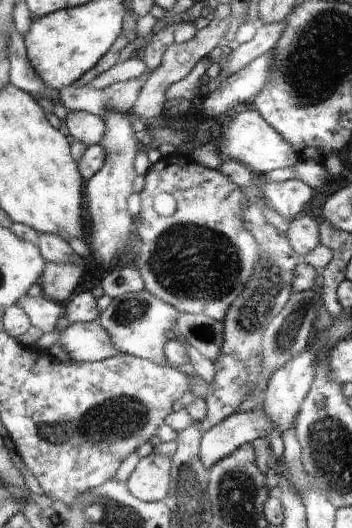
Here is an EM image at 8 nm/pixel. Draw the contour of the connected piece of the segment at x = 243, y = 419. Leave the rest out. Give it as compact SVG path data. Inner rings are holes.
M263 409L233 413L209 431L202 432L199 459L209 470L217 461L234 453L239 447L251 444L255 439L266 438L273 433L271 421Z

